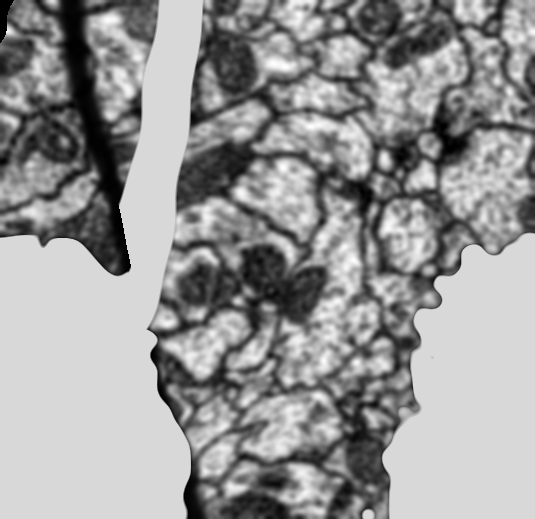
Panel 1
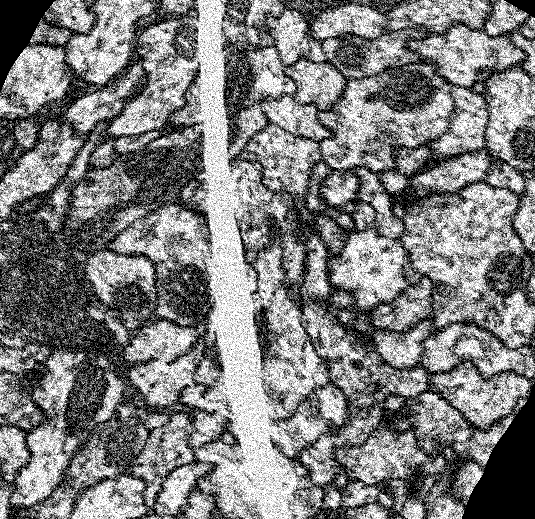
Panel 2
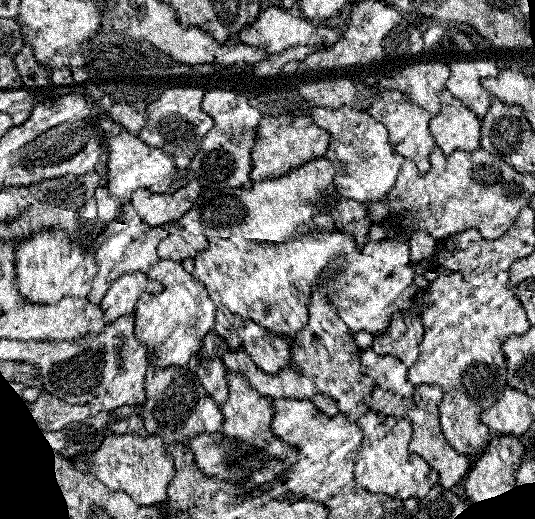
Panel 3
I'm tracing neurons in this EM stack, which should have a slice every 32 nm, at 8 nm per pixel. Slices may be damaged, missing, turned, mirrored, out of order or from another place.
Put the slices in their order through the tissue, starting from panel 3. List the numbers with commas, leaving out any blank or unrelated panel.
3, 1, 2

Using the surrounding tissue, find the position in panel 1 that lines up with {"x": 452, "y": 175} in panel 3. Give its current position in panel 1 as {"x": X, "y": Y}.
{"x": 383, "y": 82}

